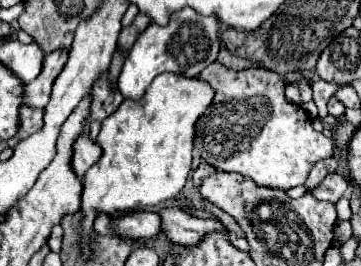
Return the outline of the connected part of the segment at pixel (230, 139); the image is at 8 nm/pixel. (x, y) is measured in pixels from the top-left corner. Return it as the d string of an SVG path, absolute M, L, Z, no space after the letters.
M210 63L210 67L206 67L198 79L210 83L216 95L212 105L196 123L194 149L200 153L202 161L210 163L214 169L236 171L252 177L262 187L288 191L306 183L308 173L316 161L334 155L334 141L324 133L318 133L312 127L310 115L300 105L294 105L284 97L284 79L280 75L274 75L266 69L228 71L220 63Z

